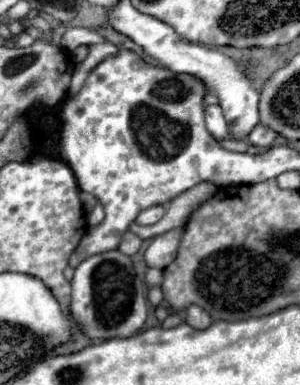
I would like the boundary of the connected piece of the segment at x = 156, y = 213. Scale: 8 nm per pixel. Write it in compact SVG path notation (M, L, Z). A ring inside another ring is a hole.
M150 207L150 209L144 209L138 217L136 217L136 223L138 225L154 225L154 223L158 223L160 219L162 219L162 215L164 215L164 207Z

